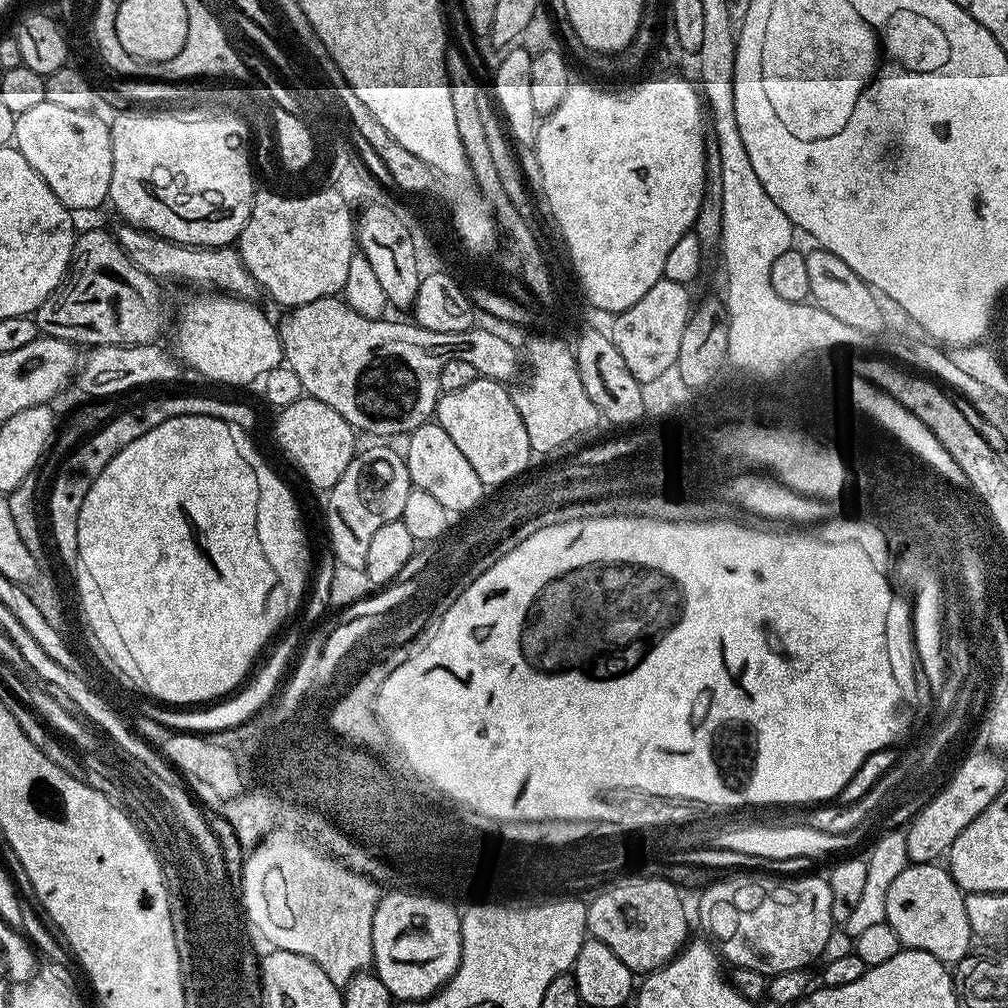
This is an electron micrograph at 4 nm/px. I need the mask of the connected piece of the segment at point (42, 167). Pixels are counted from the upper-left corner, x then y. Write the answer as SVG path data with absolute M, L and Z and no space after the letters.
M43 100L38 106L19 113L14 126L14 147L38 170L38 174L54 190L54 194L73 213L88 212L100 203L108 200L110 174L112 173L112 143L110 142L110 124L107 119L96 116L95 111L69 110L54 106L54 102Z

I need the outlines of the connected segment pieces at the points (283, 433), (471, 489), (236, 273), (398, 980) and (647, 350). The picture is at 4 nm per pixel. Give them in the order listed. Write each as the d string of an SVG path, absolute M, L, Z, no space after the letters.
M307 394L298 402L290 402L290 406L279 409L277 416L280 417L276 420L276 440L281 450L296 463L297 470L314 487L321 490L332 488L358 451L356 429L342 418L342 414L338 414L338 410L330 410L326 402L318 402Z
M429 422L418 426L407 433L407 440L406 459L413 488L421 488L426 490L426 494L438 498L438 502L442 502L442 506L446 506L452 514L467 514L484 499L486 485L480 481L478 474L474 474L474 466L466 462L462 450L454 446L450 434L446 434L440 424Z
M121 223L114 235L122 250L146 275L157 282L173 280L176 284L189 284L192 290L215 290L220 294L252 298L257 295L256 280L246 270L239 251L235 247L193 248L191 244L179 244L161 236L155 236L144 228L134 228Z
M416 890L402 892L385 891L374 910L374 926L372 927L372 959L376 977L390 990L393 1001L428 1000L439 992L460 965L460 917L447 899L435 894L421 894Z
M660 279L634 306L615 313L610 337L634 378L641 384L651 382L676 364L678 346L682 343L682 330L686 330L694 300L688 297L689 285Z

